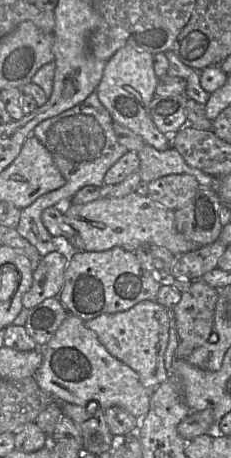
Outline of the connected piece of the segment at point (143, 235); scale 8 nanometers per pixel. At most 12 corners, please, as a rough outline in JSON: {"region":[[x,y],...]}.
{"region":[[136,192],[54,207],[79,251],[202,247],[174,211]]}

